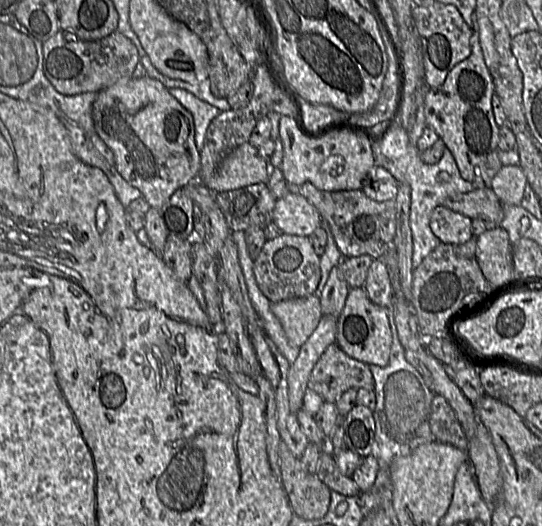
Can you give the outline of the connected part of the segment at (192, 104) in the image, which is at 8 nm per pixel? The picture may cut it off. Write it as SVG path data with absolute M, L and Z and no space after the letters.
M172 88L169 89L169 92L191 113L195 127L195 142L200 151L210 122L219 115L221 111L184 89Z

